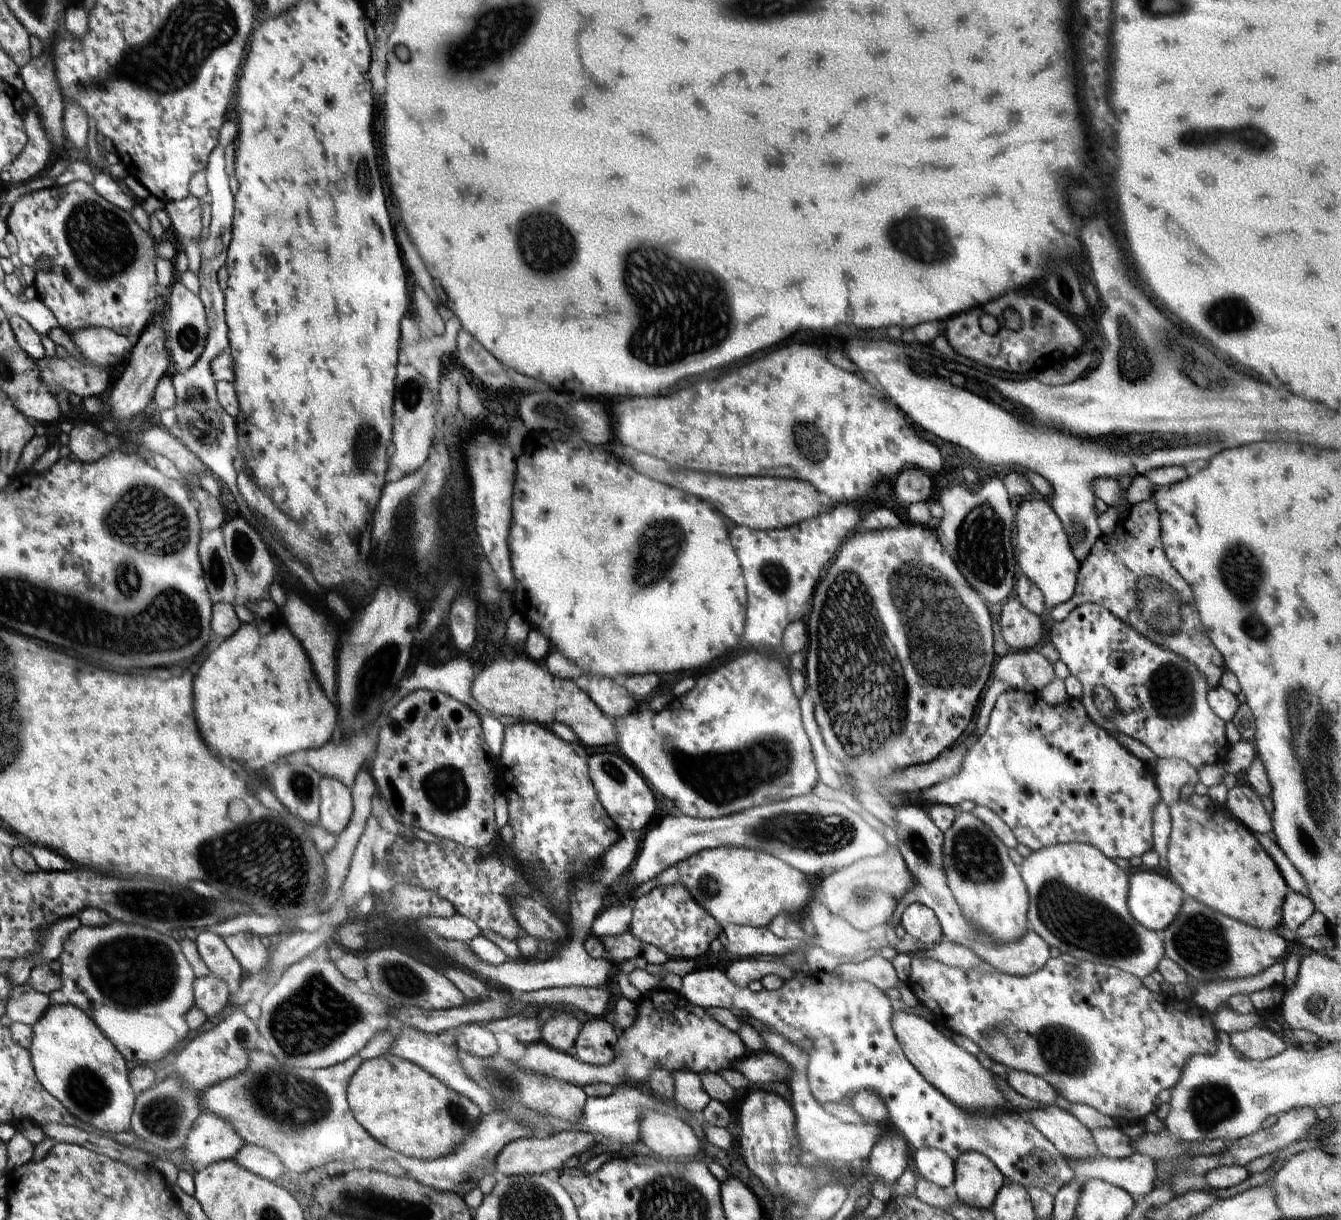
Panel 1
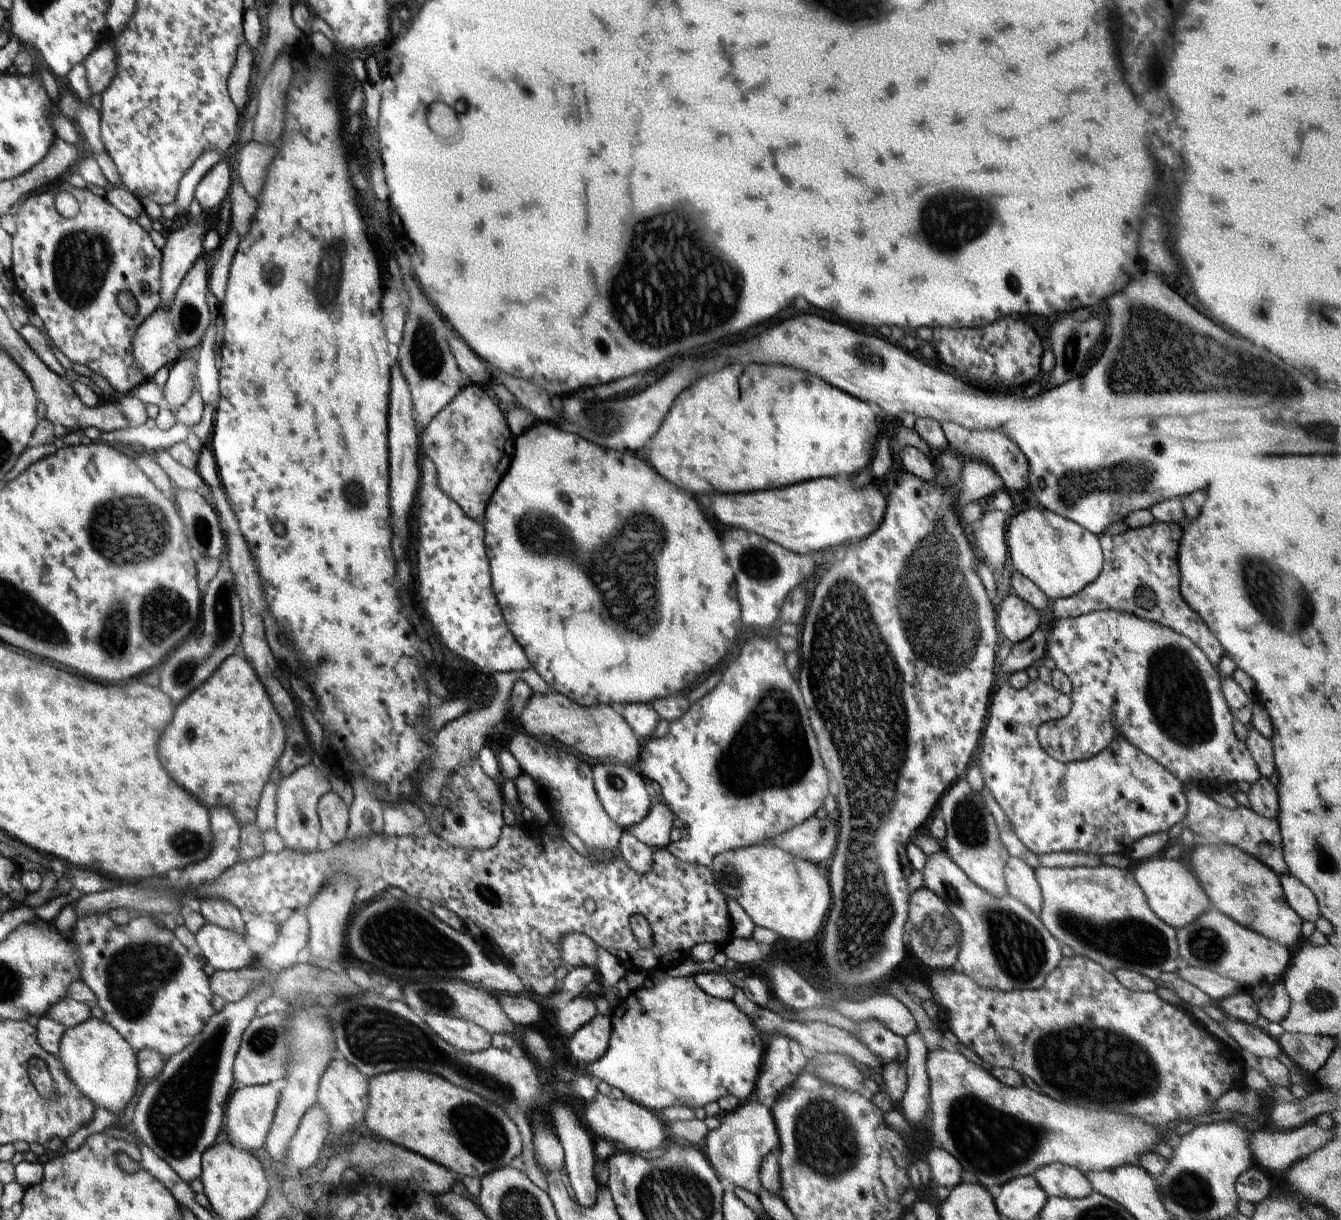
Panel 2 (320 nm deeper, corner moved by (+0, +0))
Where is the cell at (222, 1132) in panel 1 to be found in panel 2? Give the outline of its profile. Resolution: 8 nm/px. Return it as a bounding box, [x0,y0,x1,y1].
[223,1083,280,1153]

